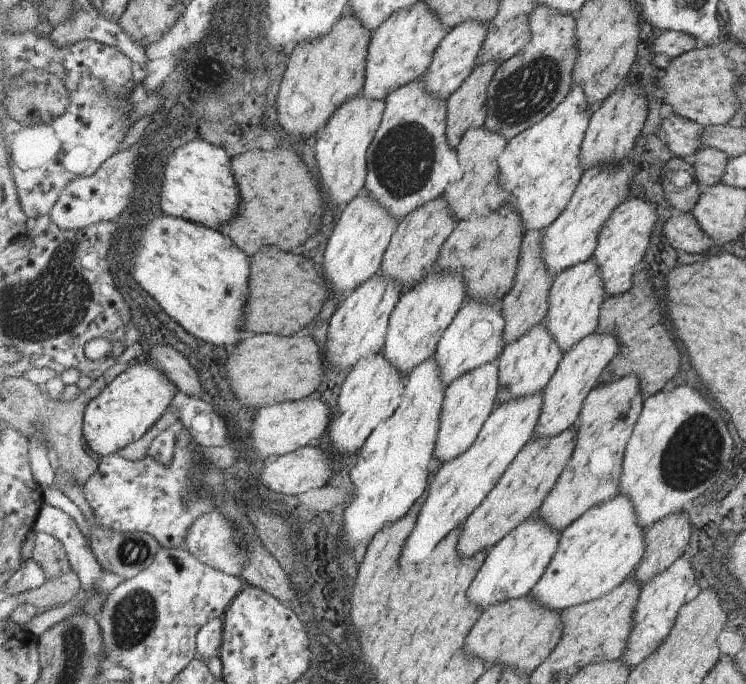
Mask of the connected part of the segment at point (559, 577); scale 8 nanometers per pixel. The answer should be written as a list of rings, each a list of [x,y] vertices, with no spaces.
[[[619,494],[617,498],[607,500],[607,502],[595,506],[591,510],[587,510],[583,516],[580,516],[569,528],[563,531],[557,554],[547,568],[547,572],[543,574],[543,578],[539,580],[539,584],[531,590],[531,596],[541,606],[562,612],[566,608],[591,602],[613,592],[615,588],[633,576],[639,562],[643,560],[643,556],[647,552],[646,531],[639,524],[637,510],[635,510],[629,496]]]

